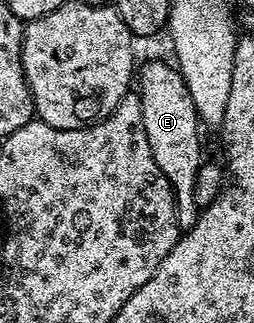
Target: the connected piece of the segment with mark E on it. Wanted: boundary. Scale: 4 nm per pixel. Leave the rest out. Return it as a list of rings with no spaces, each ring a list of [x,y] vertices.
[[[147,61],[144,65],[142,62],[137,73],[139,114],[145,123],[145,139],[149,139],[149,151],[153,151],[153,159],[157,159],[161,175],[165,175],[175,193],[177,223],[188,225],[191,229],[194,227],[191,221],[196,224],[201,212],[200,206],[195,204],[197,171],[205,160],[203,145],[199,142],[201,122],[197,107],[193,107],[193,95],[189,95],[185,79],[179,74],[178,68],[168,61]]]

